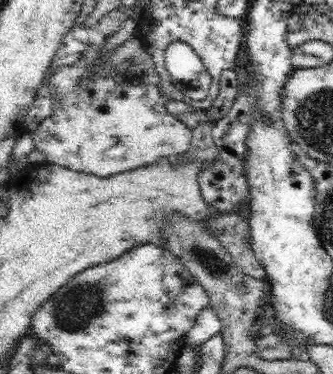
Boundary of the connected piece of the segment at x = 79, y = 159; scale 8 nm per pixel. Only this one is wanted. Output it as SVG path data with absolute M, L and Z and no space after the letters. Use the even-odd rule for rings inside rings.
M133 36L102 58L99 58L100 50L100 46L90 43L88 52L76 64L63 66L52 76L52 114L32 132L35 148L44 153L47 162L101 178L140 166L147 167L172 155L184 154L191 145L191 129L166 112L167 98L159 96L159 87L163 85L160 74L140 39ZM97 61L102 61L110 69L108 74L93 74Z

